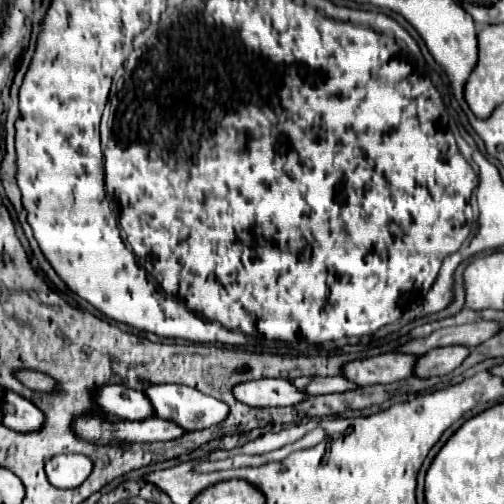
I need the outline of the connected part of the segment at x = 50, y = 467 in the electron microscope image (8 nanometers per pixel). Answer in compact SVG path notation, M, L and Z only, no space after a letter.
M60 454L44 466L48 482L56 488L76 488L92 472L92 460L84 454Z

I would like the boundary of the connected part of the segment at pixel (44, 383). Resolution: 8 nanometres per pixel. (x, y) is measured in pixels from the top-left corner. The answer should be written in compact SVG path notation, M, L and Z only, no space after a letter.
M18 370L18 372L16 372L16 378L18 378L24 386L28 386L28 388L32 388L32 390L52 392L52 388L54 388L54 380L48 378L46 374L42 374L42 372L38 372L38 370Z

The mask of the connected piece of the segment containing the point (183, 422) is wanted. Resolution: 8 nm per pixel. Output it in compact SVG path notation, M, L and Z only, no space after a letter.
M154 384L154 386L146 388L144 394L152 402L154 414L158 418L176 422L180 428L184 428L188 432L216 426L218 422L222 422L228 416L228 406L224 402L216 400L214 396L206 396L206 394L198 392L196 388L188 388L188 386L180 386L180 384Z

